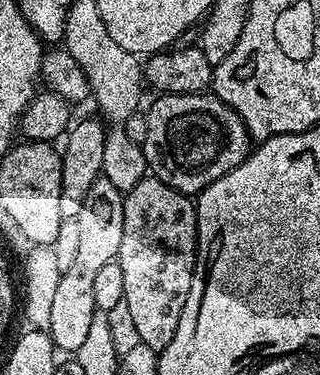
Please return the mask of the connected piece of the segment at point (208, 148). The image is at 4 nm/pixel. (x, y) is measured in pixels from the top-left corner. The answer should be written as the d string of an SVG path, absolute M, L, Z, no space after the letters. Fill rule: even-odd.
M213 93L160 94L145 111L147 132L142 143L150 174L188 197L198 196L213 181L247 160L253 140L242 117Z

